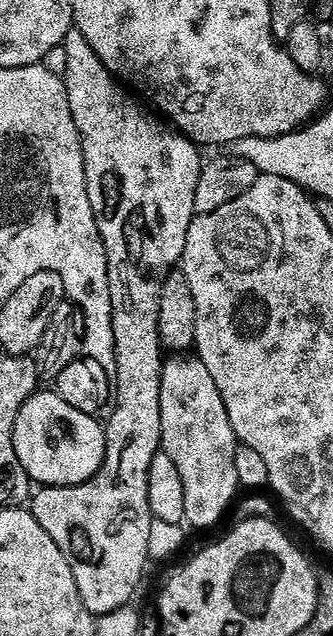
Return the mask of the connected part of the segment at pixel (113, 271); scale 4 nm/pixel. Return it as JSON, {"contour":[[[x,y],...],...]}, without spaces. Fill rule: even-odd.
{"contour":[[[69,32],[64,46],[67,50],[67,70],[63,77],[65,89],[75,126],[81,135],[91,210],[95,210],[109,263],[117,375],[115,403],[108,413],[109,424],[107,420],[104,425],[105,461],[101,469],[85,484],[70,488],[42,487],[38,491],[41,493],[32,497],[31,511],[39,526],[55,538],[69,557],[69,565],[87,610],[100,618],[126,607],[132,601],[129,599],[136,594],[145,576],[145,564],[150,563],[149,543],[154,518],[147,498],[147,474],[151,470],[151,462],[161,451],[163,345],[159,334],[159,302],[165,279],[180,265],[181,257],[185,255],[187,234],[195,215],[195,186],[199,186],[203,159],[197,153],[200,152],[198,145],[188,136],[174,130],[148,107],[140,108],[135,101],[129,100],[130,93],[107,70],[107,66],[103,66],[99,54],[91,50],[91,42],[87,42],[81,32]]]}

